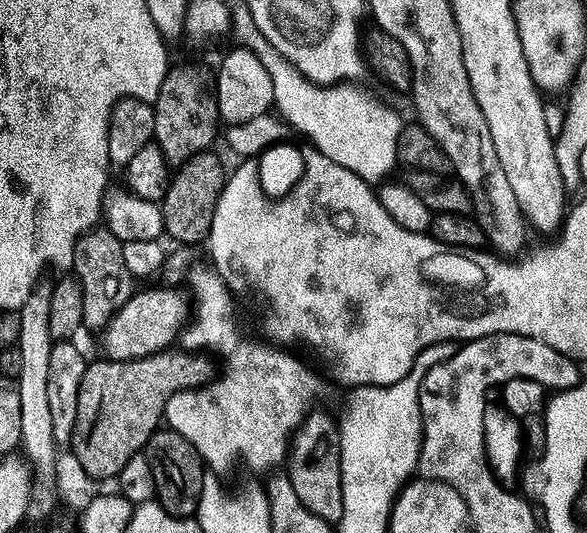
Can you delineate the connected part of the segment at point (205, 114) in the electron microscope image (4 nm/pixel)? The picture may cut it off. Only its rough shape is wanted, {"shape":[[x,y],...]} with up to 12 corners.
{"shape":[[171,68],[153,144],[181,167],[219,140],[212,73]]}

